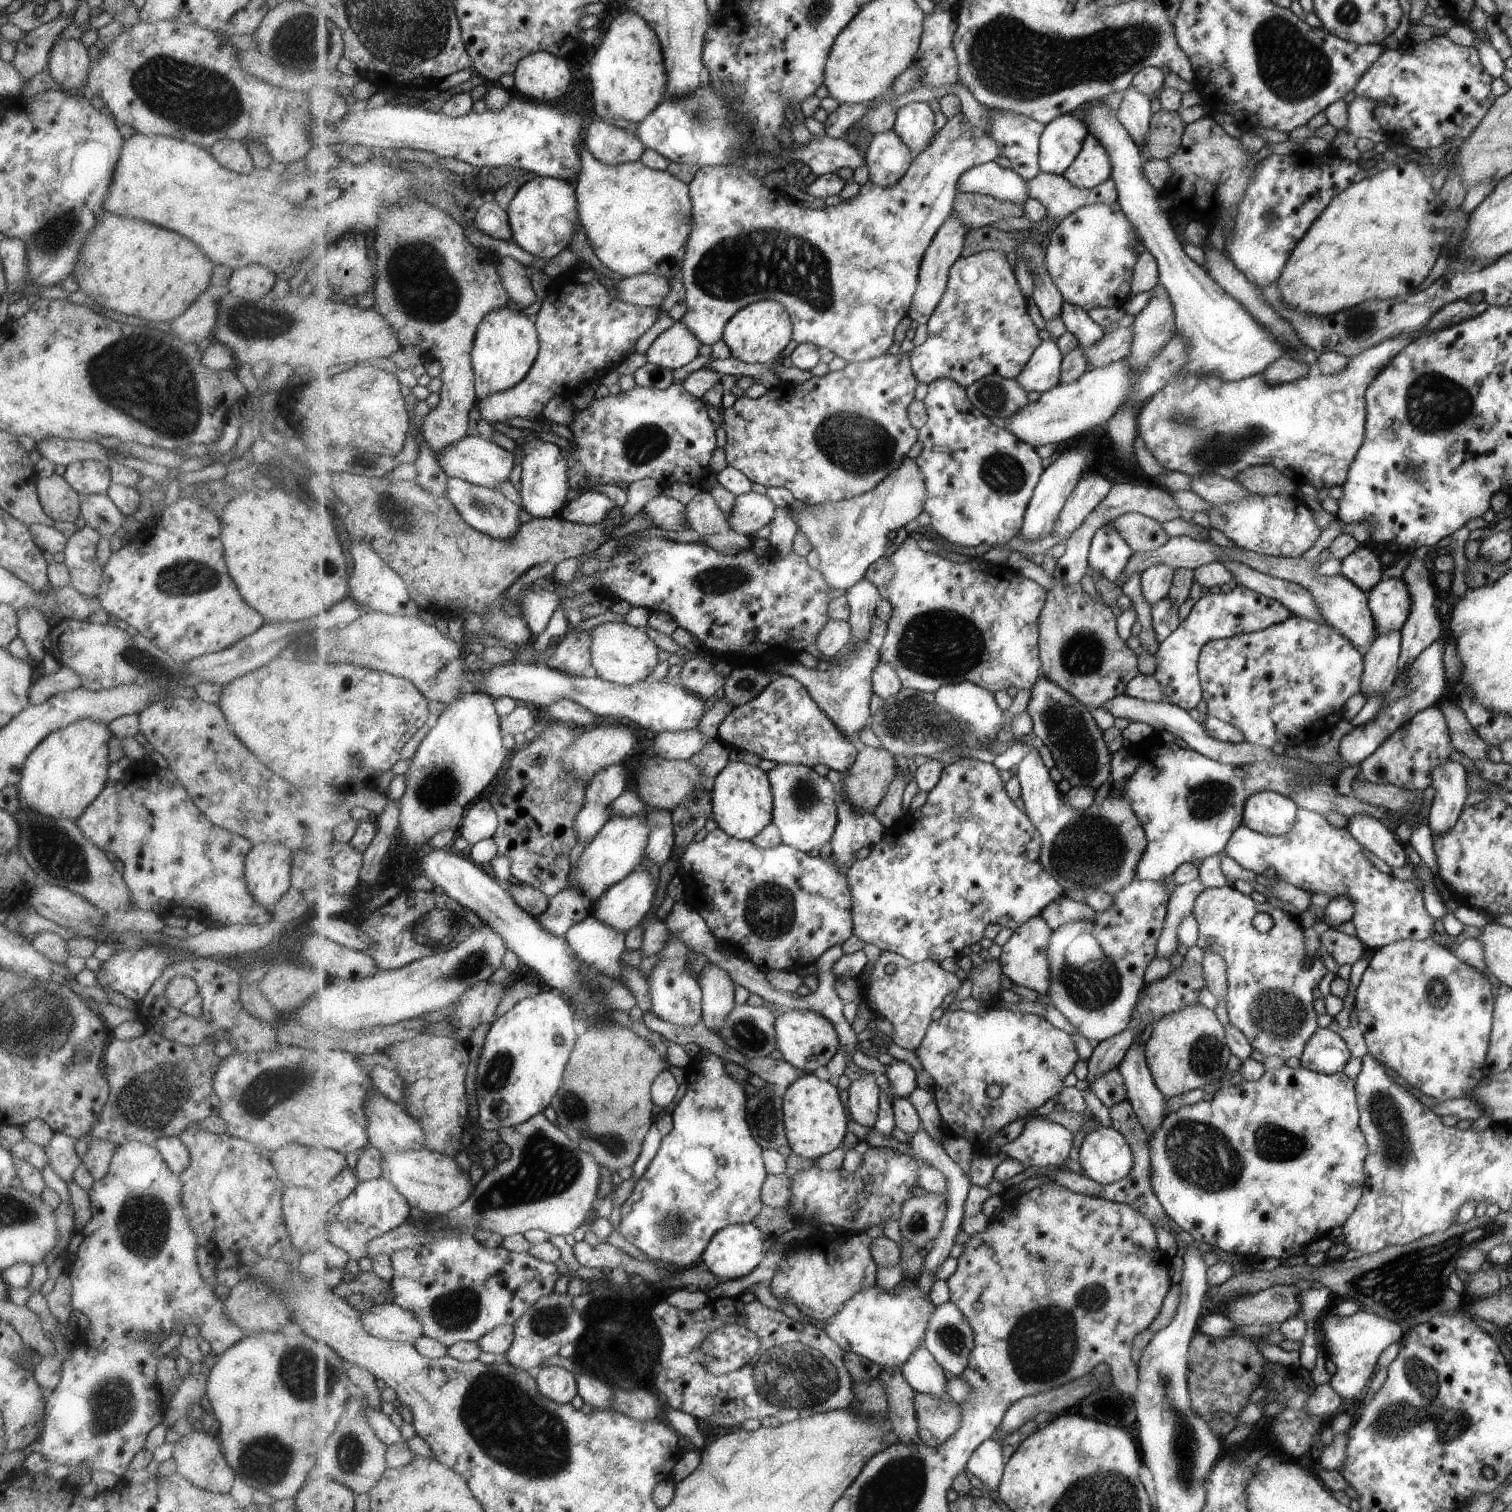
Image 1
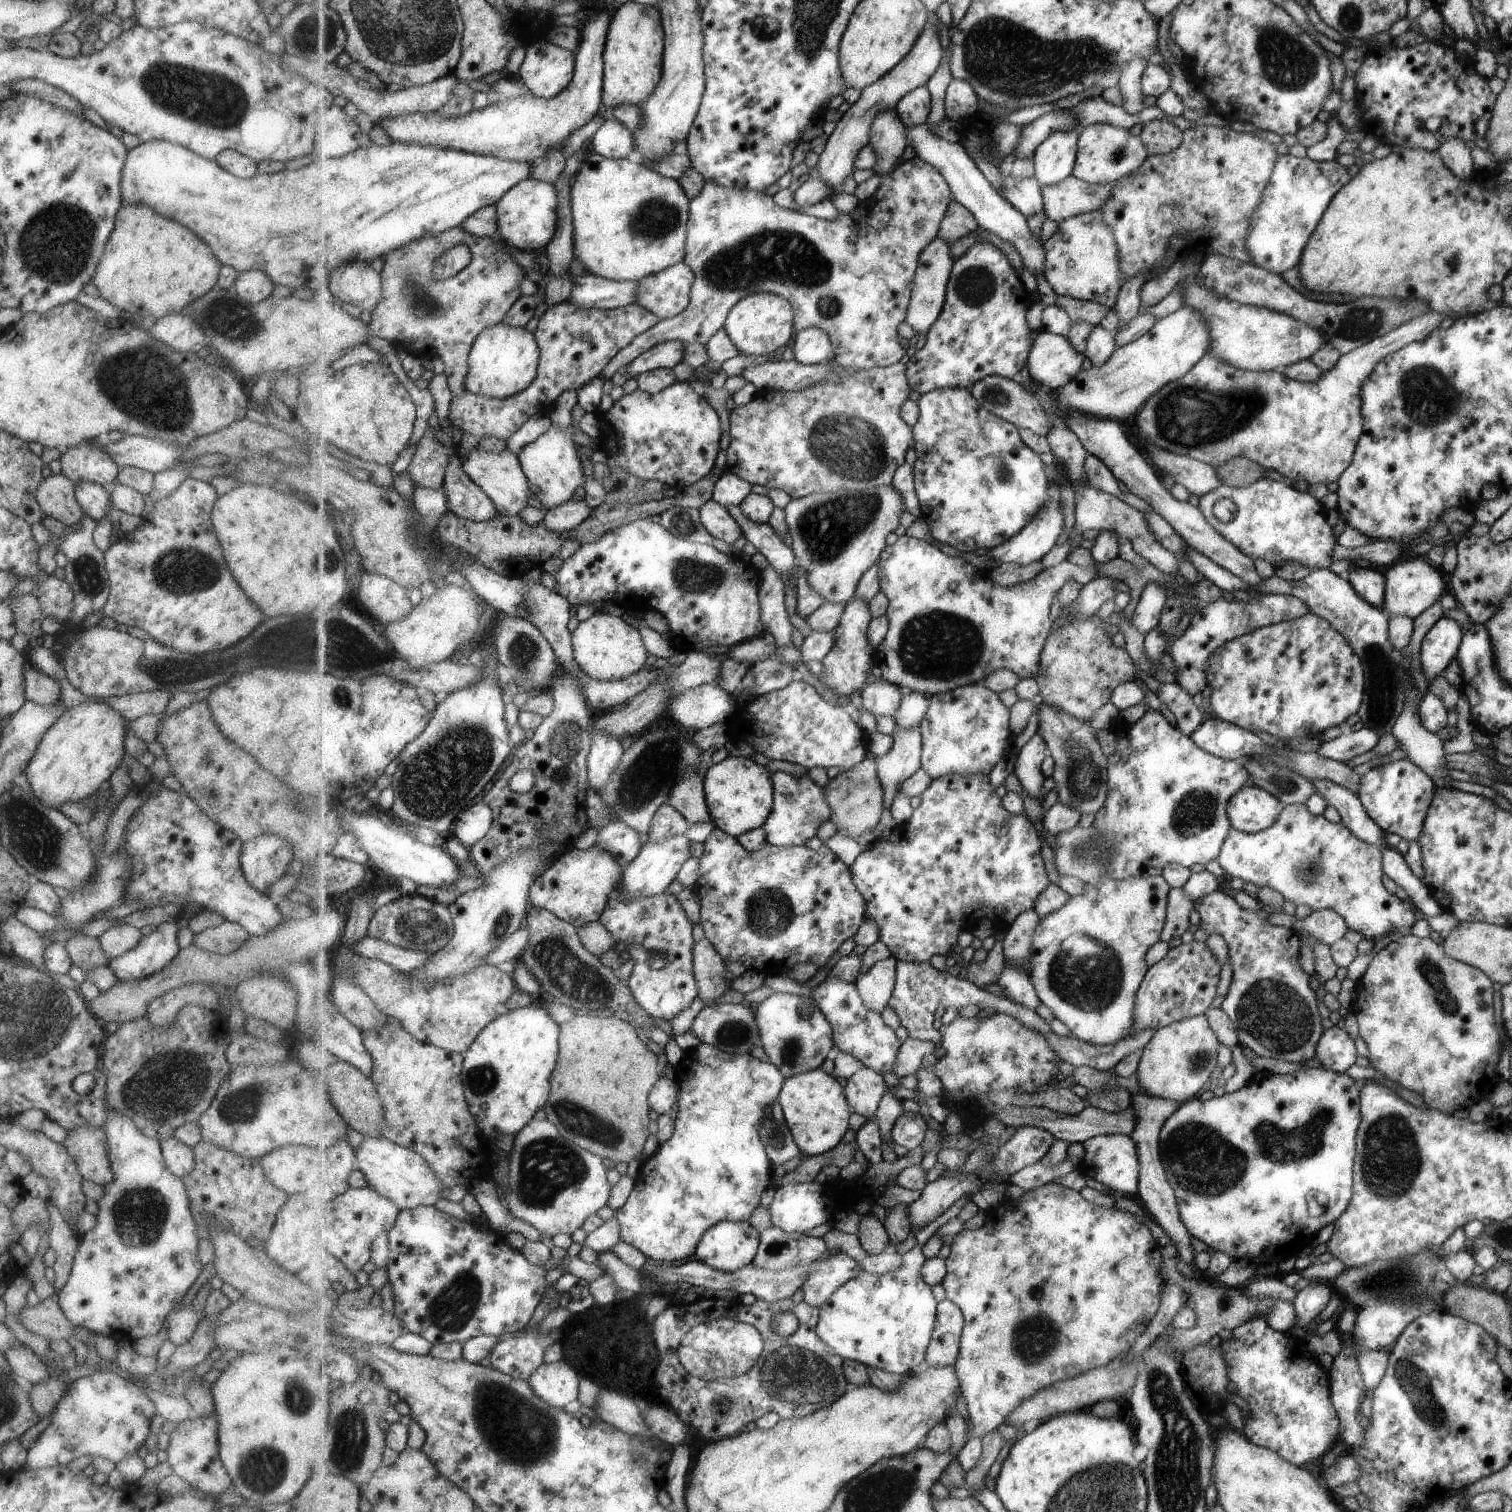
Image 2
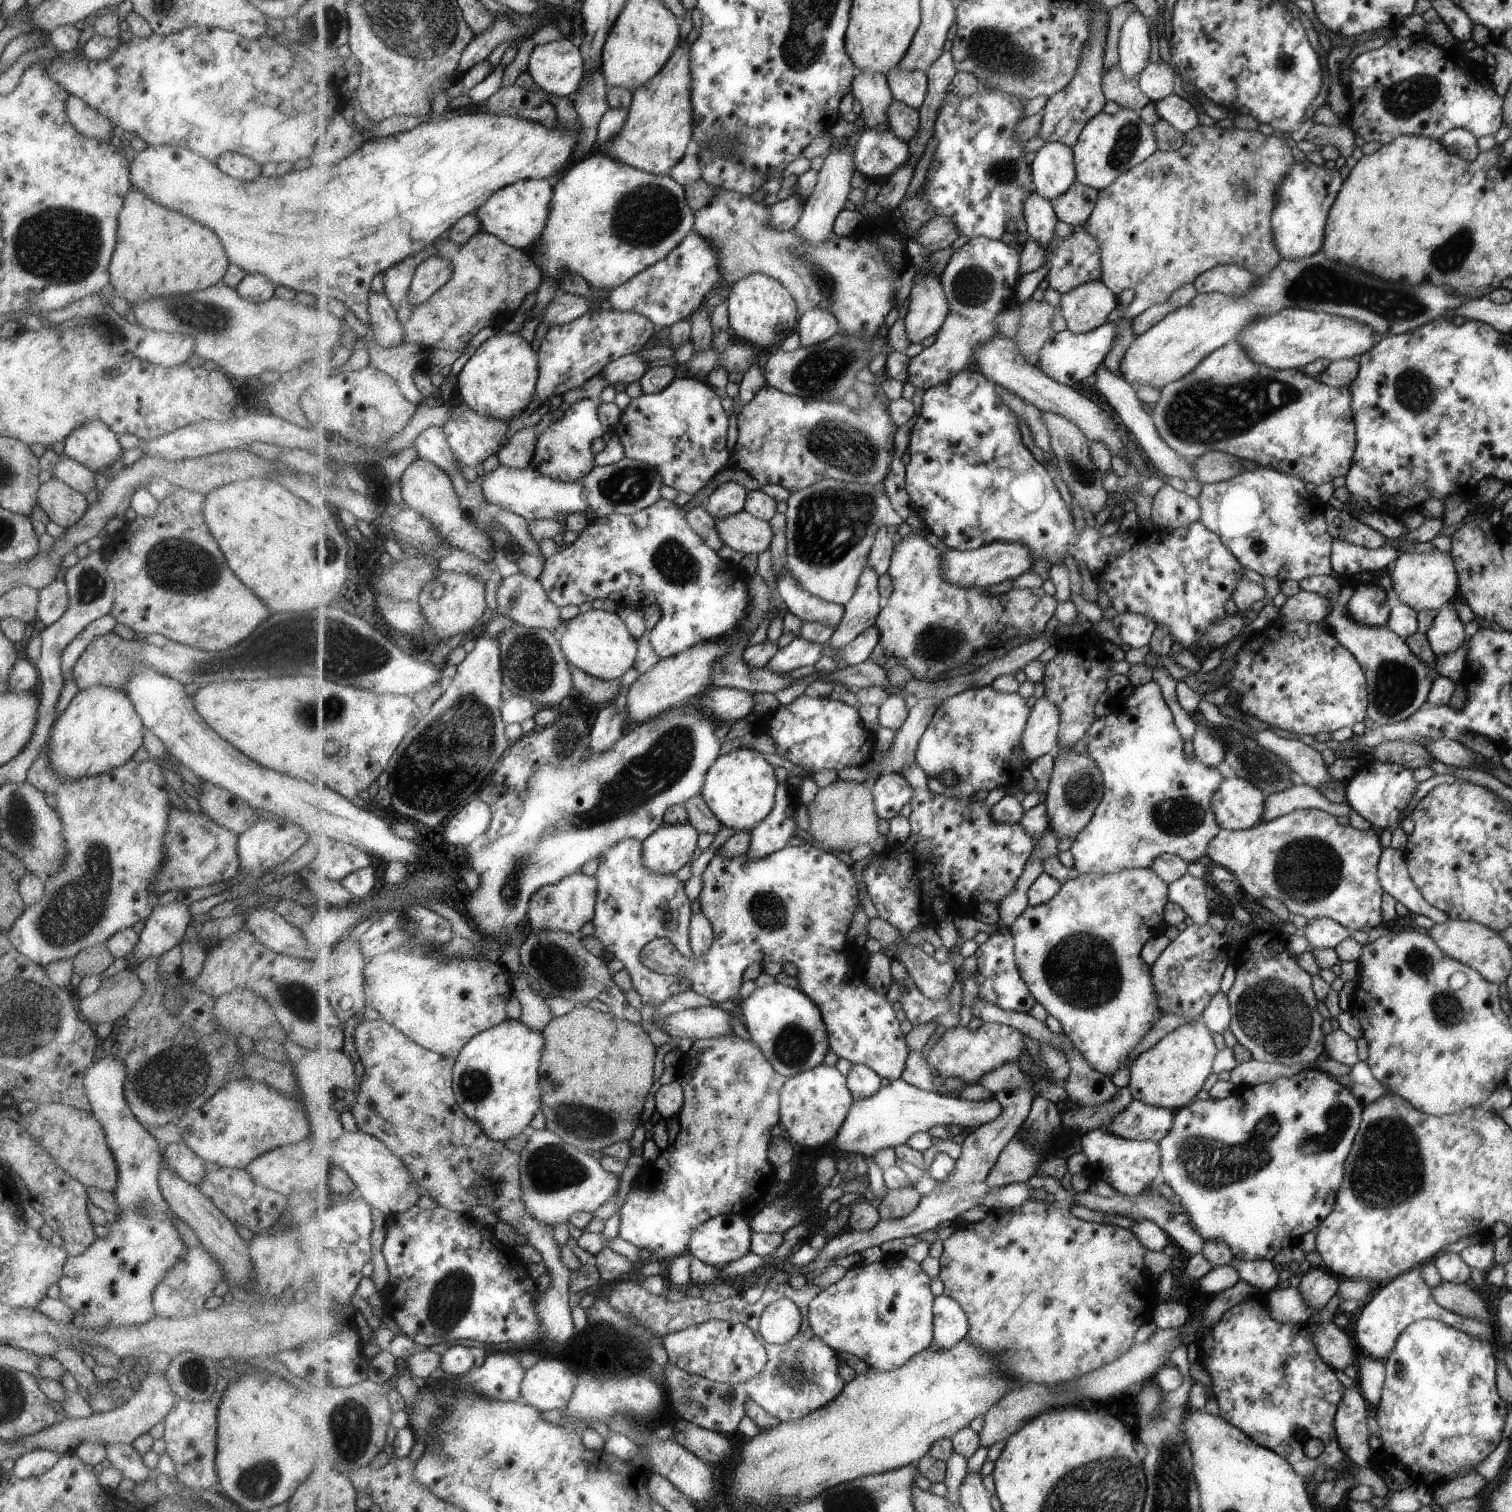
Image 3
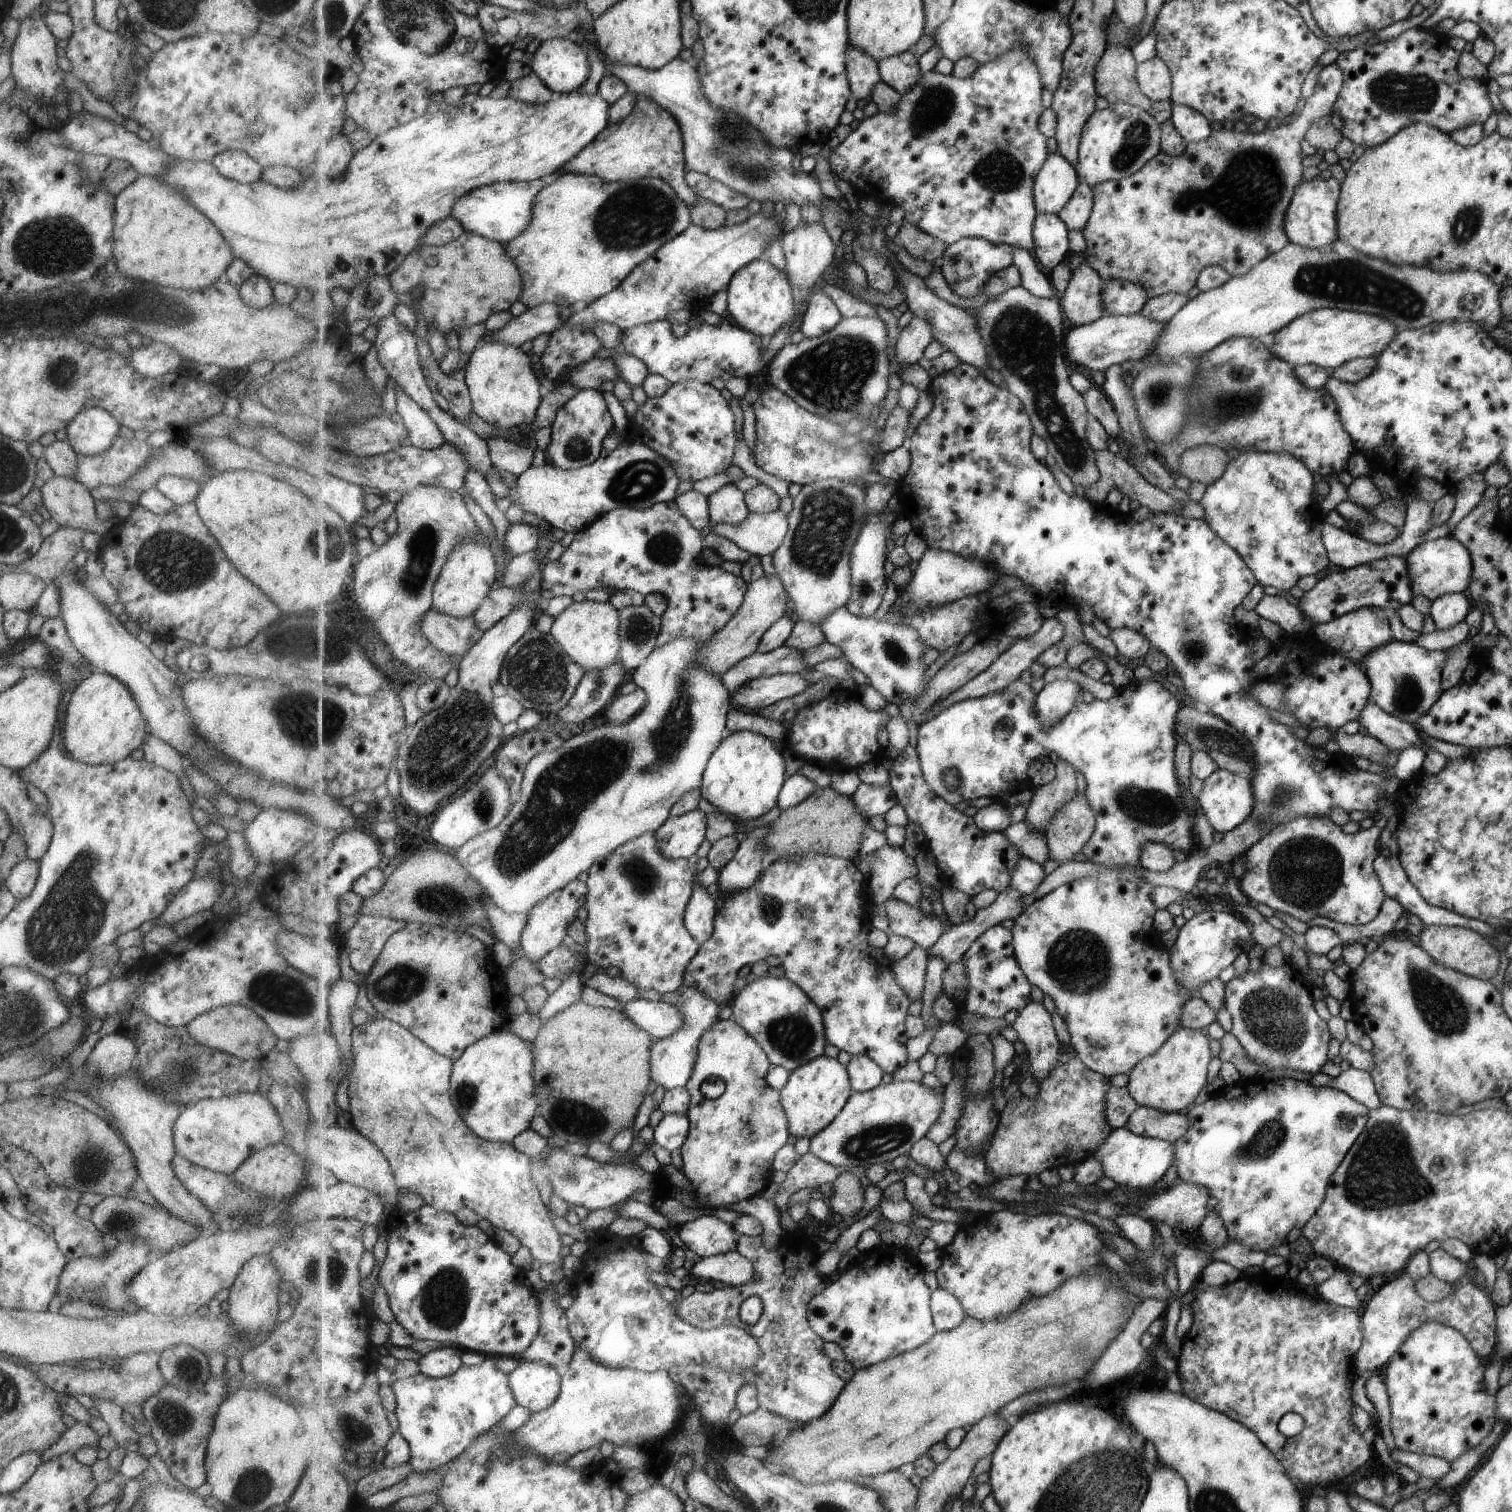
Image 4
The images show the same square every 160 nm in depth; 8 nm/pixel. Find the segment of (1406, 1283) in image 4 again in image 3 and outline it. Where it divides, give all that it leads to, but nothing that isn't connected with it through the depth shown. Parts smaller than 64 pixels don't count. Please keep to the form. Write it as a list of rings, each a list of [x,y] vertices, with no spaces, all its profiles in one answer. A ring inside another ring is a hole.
[[[1420,1265],[1411,1267],[1408,1271],[1401,1273],[1396,1278],[1385,1284],[1379,1285],[1369,1296],[1369,1300],[1363,1304],[1355,1326],[1353,1326],[1351,1338],[1358,1354],[1383,1361],[1389,1355],[1396,1344],[1401,1331],[1408,1324],[1419,1319],[1435,1319],[1443,1324],[1453,1325],[1479,1340],[1487,1340],[1489,1336],[1489,1321],[1478,1321],[1470,1317],[1462,1317],[1457,1313],[1449,1312],[1433,1300],[1432,1291],[1425,1284],[1424,1277],[1421,1276]]]

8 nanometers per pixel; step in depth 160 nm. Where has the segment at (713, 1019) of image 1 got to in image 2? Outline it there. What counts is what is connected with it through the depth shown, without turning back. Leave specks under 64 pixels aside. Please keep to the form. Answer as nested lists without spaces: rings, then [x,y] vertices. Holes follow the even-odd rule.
[[[706,936],[695,943],[694,971],[700,988],[700,998],[705,1007],[716,1005],[715,1002],[731,989],[726,979],[728,971],[722,954]]]

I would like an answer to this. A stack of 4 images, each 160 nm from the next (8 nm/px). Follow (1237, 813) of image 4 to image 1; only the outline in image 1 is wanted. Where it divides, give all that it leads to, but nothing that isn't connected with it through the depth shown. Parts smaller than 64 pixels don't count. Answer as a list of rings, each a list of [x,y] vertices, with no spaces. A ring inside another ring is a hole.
[[[1272,791],[1253,792],[1245,800],[1241,820],[1246,828],[1264,835],[1287,832],[1296,819],[1296,805]]]

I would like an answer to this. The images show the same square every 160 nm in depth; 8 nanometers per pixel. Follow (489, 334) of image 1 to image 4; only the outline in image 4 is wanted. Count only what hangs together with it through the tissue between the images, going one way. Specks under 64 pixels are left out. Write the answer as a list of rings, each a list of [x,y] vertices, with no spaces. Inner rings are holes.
[[[489,341],[481,347],[476,347],[464,368],[462,377],[469,388],[472,409],[475,414],[487,423],[497,427],[511,428],[517,424],[534,423],[542,398],[539,394],[541,382],[535,376],[531,368],[531,355],[525,353],[517,345],[507,344],[501,341]]]

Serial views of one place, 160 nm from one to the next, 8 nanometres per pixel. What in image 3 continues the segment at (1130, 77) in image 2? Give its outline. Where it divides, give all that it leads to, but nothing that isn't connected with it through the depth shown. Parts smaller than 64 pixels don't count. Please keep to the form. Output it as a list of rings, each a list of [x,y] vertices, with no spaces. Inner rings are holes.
[[[1137,10],[1120,27],[1119,60],[1123,76],[1135,77],[1143,70],[1149,58],[1149,28]]]

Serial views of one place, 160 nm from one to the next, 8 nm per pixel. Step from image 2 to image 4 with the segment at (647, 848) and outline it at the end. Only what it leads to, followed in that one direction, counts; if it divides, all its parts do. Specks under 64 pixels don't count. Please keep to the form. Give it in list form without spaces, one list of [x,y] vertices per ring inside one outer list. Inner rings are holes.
[[[695,809],[680,817],[669,817],[661,828],[656,830],[657,846],[659,850],[669,859],[687,859],[701,848],[705,842],[708,831],[708,815],[701,809]]]

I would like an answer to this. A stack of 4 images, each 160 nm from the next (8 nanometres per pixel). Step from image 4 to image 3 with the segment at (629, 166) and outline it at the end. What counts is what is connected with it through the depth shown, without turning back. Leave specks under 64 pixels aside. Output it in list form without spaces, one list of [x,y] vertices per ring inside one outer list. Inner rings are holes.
[[[683,38],[665,68],[634,92],[626,125],[610,143],[597,144],[596,151],[600,155],[607,155],[618,163],[656,175],[671,171],[684,158],[692,148],[694,133],[690,48]]]

